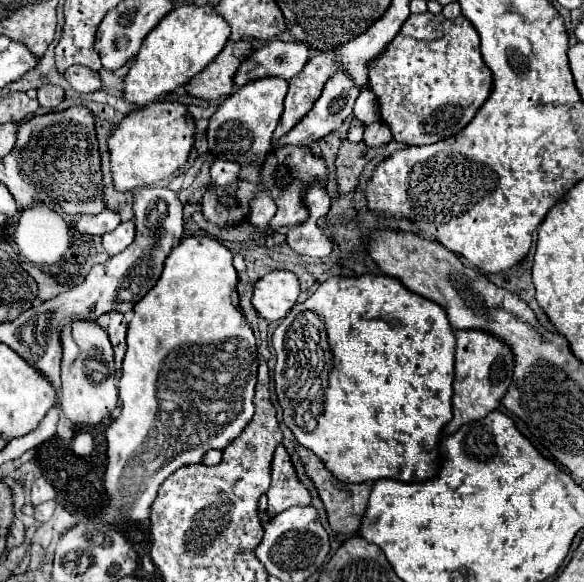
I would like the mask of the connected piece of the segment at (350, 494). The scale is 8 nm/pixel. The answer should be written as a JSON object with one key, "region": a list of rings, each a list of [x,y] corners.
{"region":[[[298,446],[298,454],[302,458],[302,462],[306,464],[306,474],[314,480],[318,494],[326,506],[328,512],[328,522],[330,528],[338,534],[346,534],[346,536],[356,536],[360,534],[360,524],[368,506],[368,494],[370,494],[370,482],[362,482],[362,484],[342,484],[342,480],[338,480],[336,476],[330,476],[330,472],[326,472],[326,466],[322,464],[322,460],[318,460],[318,456],[314,456],[310,450]]]}

